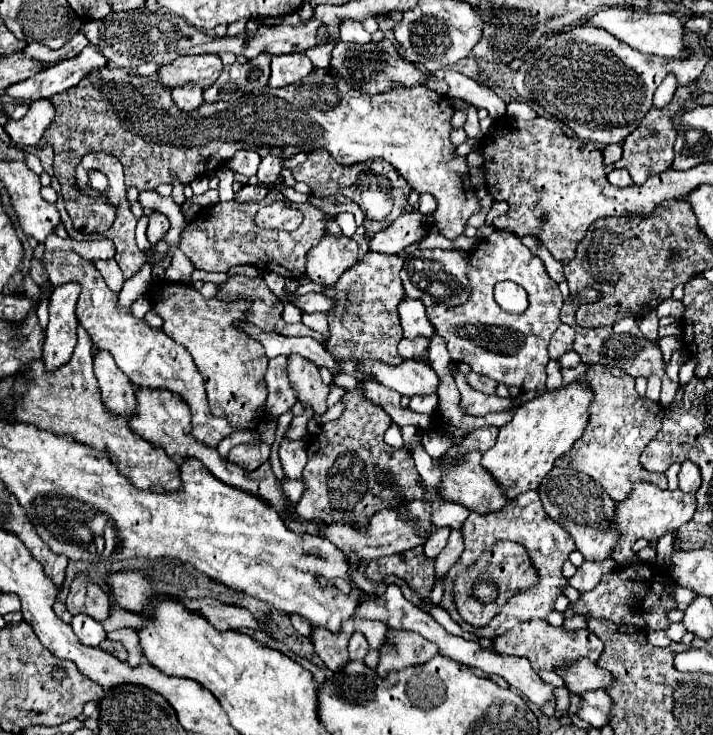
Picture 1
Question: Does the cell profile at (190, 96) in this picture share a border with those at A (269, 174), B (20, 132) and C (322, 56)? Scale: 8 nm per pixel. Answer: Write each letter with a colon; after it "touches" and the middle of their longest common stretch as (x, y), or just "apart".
A: apart
B: apart
C: apart

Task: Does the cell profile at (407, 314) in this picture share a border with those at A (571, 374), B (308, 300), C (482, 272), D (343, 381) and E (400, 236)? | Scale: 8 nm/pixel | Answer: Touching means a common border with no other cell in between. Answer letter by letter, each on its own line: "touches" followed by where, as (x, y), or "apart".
A: apart
B: apart
C: touches (429, 320)
D: apart
E: apart

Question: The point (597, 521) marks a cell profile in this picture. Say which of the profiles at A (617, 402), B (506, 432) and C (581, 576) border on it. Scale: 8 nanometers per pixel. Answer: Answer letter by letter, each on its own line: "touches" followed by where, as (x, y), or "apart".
A: touches (590, 476)
B: touches (544, 477)
C: touches (597, 561)

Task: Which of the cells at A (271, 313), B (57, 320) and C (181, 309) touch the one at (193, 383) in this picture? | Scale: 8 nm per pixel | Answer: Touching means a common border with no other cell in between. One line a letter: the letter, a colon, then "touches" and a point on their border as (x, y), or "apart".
A: apart
B: touches (76, 299)
C: touches (201, 379)

